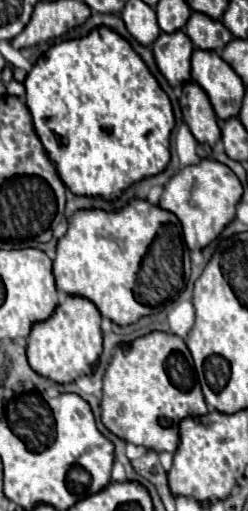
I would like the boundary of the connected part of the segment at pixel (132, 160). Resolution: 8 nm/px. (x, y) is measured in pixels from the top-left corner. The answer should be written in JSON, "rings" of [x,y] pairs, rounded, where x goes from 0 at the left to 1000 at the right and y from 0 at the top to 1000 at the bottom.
{"rings":[[[395,55],[347,74],[218,86],[113,141],[97,168],[137,254],[194,309],[218,317],[242,352],[290,380],[468,391],[540,356],[677,329],[685,258],[702,250],[685,196],[573,114],[460,59]]]}

